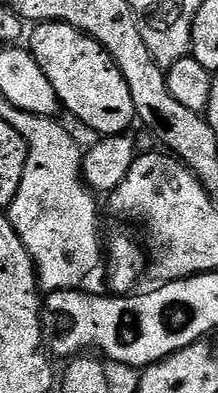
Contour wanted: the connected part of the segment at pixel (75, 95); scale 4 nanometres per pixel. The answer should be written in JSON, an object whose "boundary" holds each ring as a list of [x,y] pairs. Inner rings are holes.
{"boundary":[[[40,23],[34,28],[29,42],[29,50],[41,65],[45,77],[57,89],[57,97],[60,104],[71,115],[76,115],[91,131],[96,131],[96,136],[121,135],[130,132],[131,122],[136,122],[133,97],[129,93],[129,85],[125,85],[125,77],[121,69],[113,61],[111,54],[102,47],[93,37],[89,37],[84,31],[78,31],[68,23]]]}

